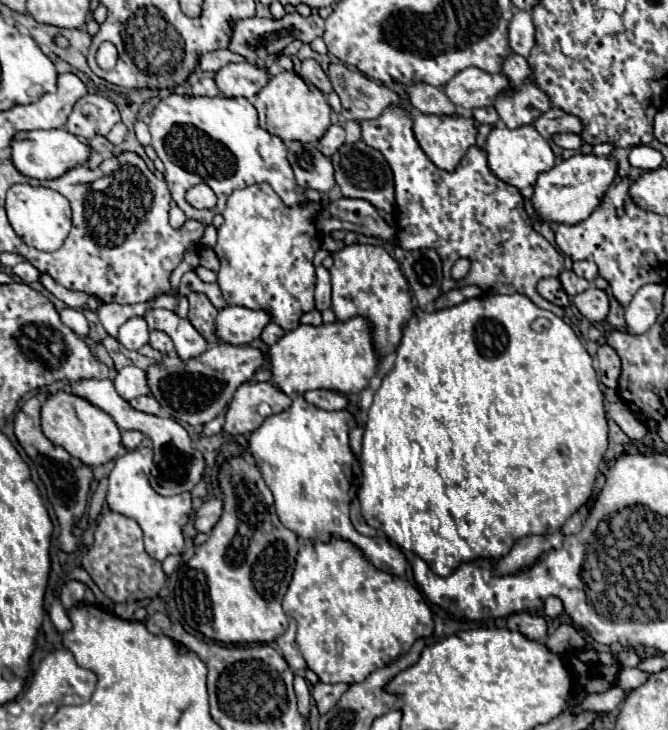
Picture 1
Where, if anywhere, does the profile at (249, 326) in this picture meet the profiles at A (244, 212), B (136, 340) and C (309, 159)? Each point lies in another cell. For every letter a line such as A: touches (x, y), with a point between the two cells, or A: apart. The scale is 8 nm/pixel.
A: touches (252, 309)
B: apart
C: apart

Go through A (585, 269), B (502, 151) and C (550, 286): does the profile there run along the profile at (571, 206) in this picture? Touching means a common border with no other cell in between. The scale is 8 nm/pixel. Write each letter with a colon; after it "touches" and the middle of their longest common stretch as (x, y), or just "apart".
A: apart
B: touches (543, 172)
C: apart

